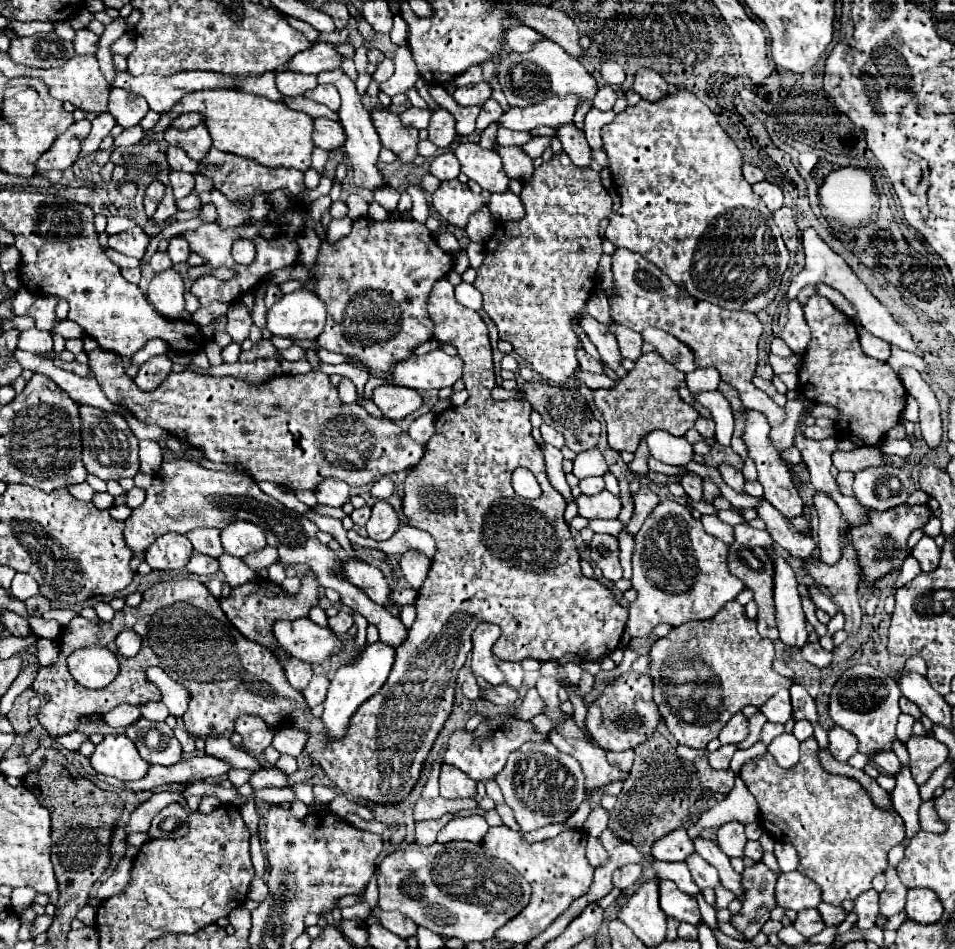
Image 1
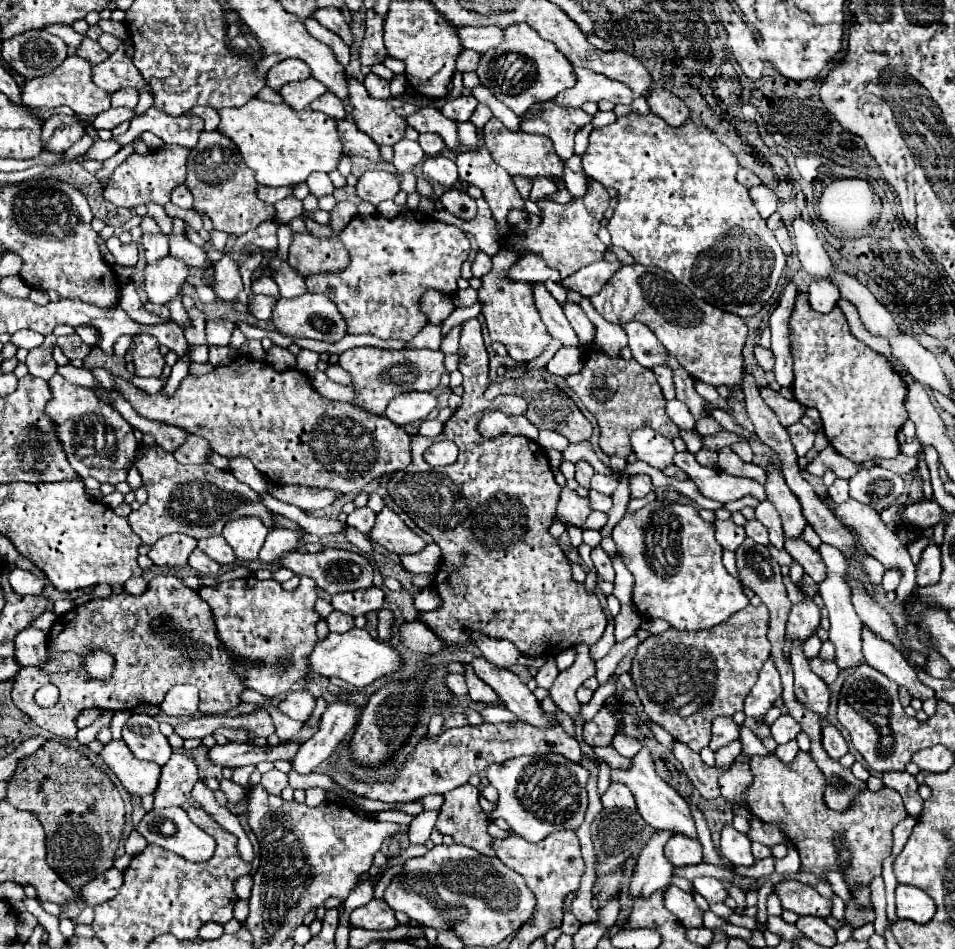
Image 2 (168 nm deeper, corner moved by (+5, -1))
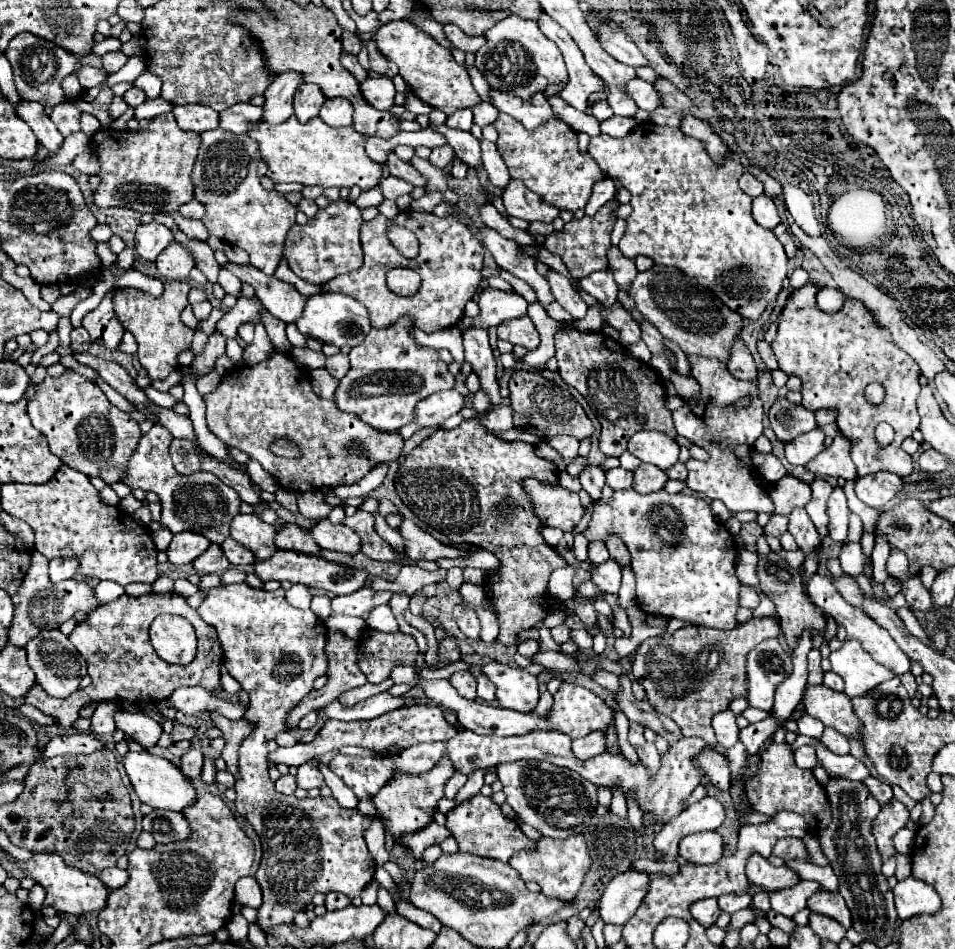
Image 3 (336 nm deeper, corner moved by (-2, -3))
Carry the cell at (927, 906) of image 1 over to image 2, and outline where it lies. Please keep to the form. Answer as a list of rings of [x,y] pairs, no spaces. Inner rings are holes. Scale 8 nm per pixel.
[[[900,884],[896,888],[896,912],[900,918],[912,920],[916,924],[926,924],[934,918],[936,904],[924,890]]]

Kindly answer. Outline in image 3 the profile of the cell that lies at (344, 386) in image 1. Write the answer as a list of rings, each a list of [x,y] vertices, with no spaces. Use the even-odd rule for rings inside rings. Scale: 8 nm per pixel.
[[[335,354],[335,356],[327,356],[325,360],[325,370],[333,376],[333,378],[343,378],[349,372],[351,364],[349,364],[349,356],[347,354]]]

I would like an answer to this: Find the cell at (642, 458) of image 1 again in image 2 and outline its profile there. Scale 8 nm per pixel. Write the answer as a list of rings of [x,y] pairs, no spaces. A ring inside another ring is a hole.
[[[622,474],[620,476],[620,484],[612,494],[612,508],[608,512],[608,522],[600,530],[602,536],[610,536],[612,528],[622,520],[622,516],[626,512],[626,504],[630,502],[630,478],[632,478],[632,474]]]

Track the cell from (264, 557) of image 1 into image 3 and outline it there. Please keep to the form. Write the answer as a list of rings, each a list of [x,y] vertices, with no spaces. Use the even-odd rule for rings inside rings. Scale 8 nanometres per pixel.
[[[323,520],[315,528],[311,528],[309,534],[313,534],[315,542],[321,548],[337,550],[345,554],[361,552],[361,538],[345,524],[331,524],[329,520]]]

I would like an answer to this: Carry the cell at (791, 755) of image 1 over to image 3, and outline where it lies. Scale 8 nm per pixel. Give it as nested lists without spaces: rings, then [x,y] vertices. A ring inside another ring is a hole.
[[[799,746],[795,750],[795,764],[803,770],[813,770],[817,766],[817,756],[813,746]]]

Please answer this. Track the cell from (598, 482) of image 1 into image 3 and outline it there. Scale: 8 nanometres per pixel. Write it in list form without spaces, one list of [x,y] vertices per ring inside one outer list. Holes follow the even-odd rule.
[[[621,466],[607,472],[607,484],[609,484],[613,490],[631,488],[631,478],[633,478],[633,472],[631,472],[631,470],[625,470],[625,468],[621,468]]]

